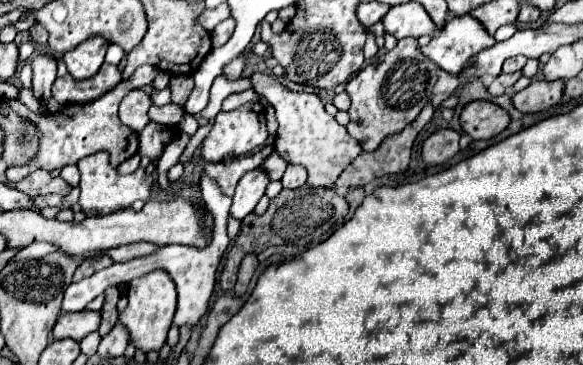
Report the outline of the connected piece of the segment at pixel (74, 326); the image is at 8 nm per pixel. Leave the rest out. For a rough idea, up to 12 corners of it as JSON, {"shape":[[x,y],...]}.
{"shape":[[99,312],[61,314],[53,338],[81,342],[99,328]]}

